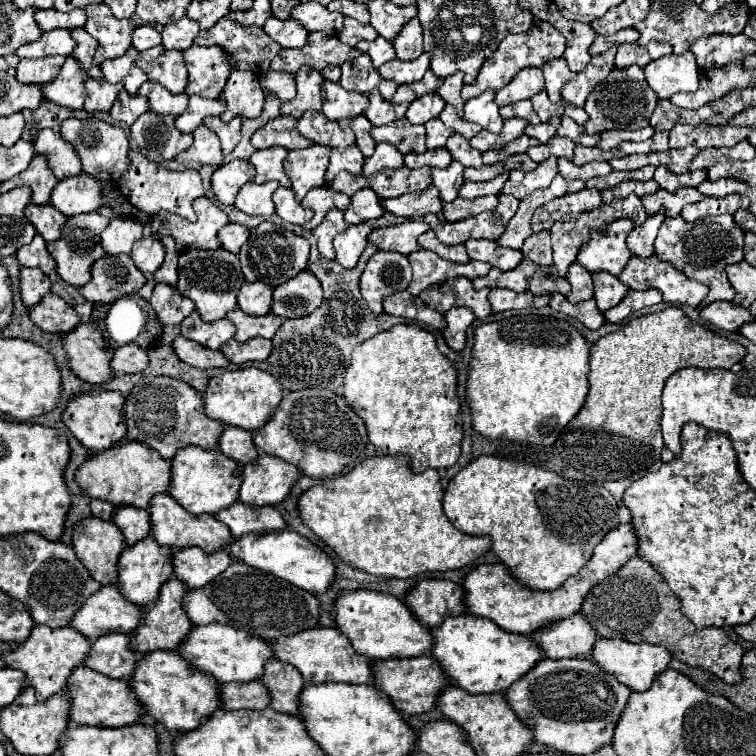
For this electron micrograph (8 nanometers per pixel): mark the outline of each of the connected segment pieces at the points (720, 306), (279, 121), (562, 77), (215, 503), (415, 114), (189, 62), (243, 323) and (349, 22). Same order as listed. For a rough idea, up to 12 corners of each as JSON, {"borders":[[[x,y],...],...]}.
{"borders":[[[712,302],[700,318],[720,330],[738,330],[754,320],[748,308]],[[278,116],[254,132],[252,146],[312,146],[296,118]],[[564,58],[542,66],[546,92],[552,102],[560,100],[560,90],[574,80],[574,72]],[[186,446],[168,494],[192,514],[238,500],[240,464]],[[436,92],[412,102],[406,112],[410,124],[438,118],[444,100]],[[190,46],[188,96],[220,98],[232,72],[226,52]],[[240,308],[226,320],[236,326],[234,340],[246,342],[256,336],[272,338],[282,318],[250,316]],[[346,18],[340,42],[356,46],[374,40],[378,32],[370,24]]]}

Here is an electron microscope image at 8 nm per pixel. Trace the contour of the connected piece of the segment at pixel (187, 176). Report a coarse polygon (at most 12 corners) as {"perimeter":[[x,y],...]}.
{"perimeter":[[140,152],[116,186],[146,214],[196,220],[196,170],[172,172]]}

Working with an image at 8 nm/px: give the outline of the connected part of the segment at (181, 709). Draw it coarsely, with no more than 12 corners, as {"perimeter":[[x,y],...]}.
{"perimeter":[[176,652],[144,654],[130,690],[170,730],[198,728],[218,682]]}

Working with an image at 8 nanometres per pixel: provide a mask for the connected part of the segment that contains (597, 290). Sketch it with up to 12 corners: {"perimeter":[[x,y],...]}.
{"perimeter":[[594,272],[594,300],[602,314],[630,290],[608,272]]}

